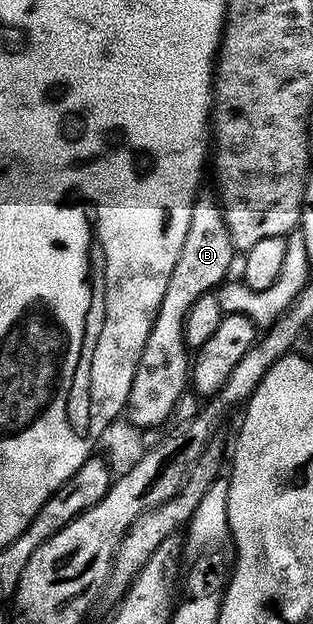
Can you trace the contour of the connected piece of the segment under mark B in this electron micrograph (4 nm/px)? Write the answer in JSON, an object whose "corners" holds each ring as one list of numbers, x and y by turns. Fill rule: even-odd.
{"corners":[[201,196,194,203,190,215,190,231,186,231,186,243,182,243,182,251,178,254,178,263,174,263,174,272,170,275,170,283,166,283,166,295,162,295,162,303,158,307,158,315,150,327,150,335,146,339,146,347,142,347,142,355,138,359,138,367,134,371,134,379,130,383,130,395,126,406,126,418,132,425,148,431,151,425,160,425,168,416,177,412,177,405,186,394,190,385,190,350,184,341,184,324,188,318,190,307,202,295,213,292,233,271,232,260,238,257,238,250,232,244,232,236,224,222,224,210,219,200]]}

